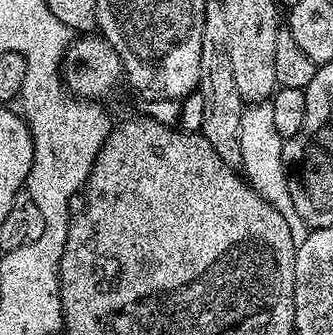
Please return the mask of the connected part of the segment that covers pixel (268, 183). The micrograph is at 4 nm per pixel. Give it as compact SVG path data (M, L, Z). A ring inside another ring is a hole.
M266 100L249 104L241 112L241 164L240 169L254 192L267 199L271 205L287 220L287 229L291 232L291 240L297 246L303 244L310 234L311 227L295 212L295 204L291 204L289 180L283 164L281 148L283 139L275 132L275 115L271 113L271 101Z

